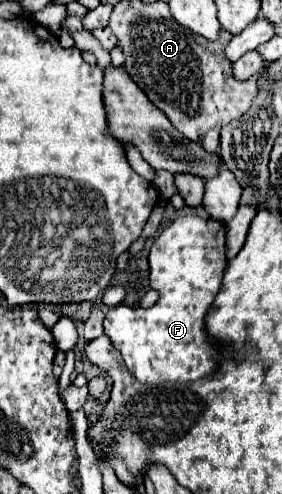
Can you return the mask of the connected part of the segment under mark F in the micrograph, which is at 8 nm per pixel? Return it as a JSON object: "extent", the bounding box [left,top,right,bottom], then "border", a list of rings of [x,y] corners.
{"extent":[103,215,227,385],"border":[[[199,215],[177,217],[151,245],[149,283],[159,291],[159,301],[149,309],[111,307],[103,329],[121,351],[127,369],[137,381],[159,385],[163,381],[197,381],[215,373],[221,351],[207,337],[205,313],[213,303],[227,267],[225,225]]]}

